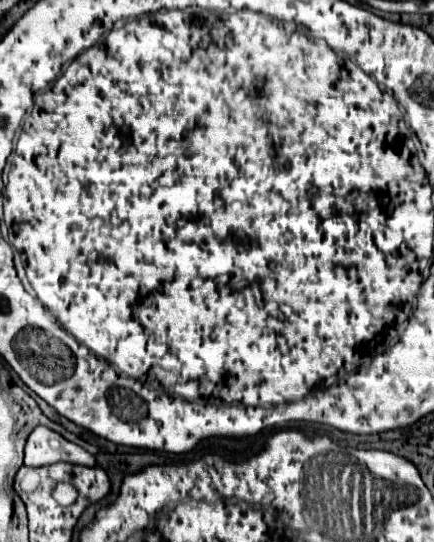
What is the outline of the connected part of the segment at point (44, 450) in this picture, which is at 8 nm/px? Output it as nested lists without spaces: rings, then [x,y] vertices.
[[[35,426],[25,444],[25,464],[47,466],[55,462],[95,466],[95,458],[87,450],[65,440],[61,434],[49,430],[47,426]]]

